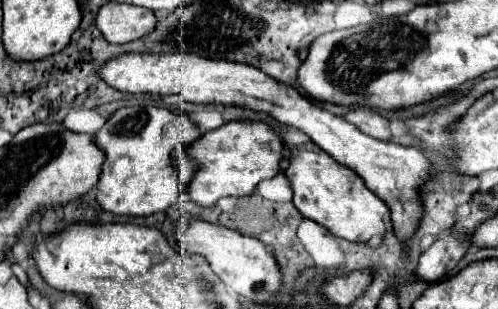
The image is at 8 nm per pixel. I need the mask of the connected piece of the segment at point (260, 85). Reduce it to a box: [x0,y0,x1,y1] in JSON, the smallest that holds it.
[100,54,430,238]

